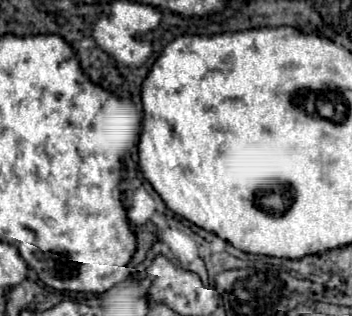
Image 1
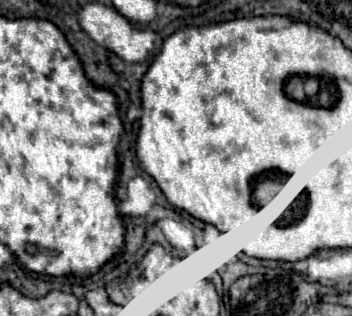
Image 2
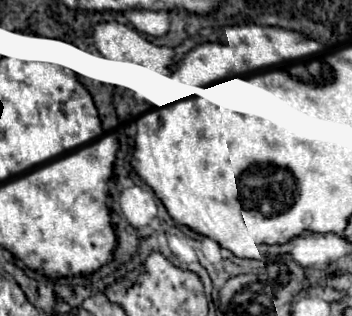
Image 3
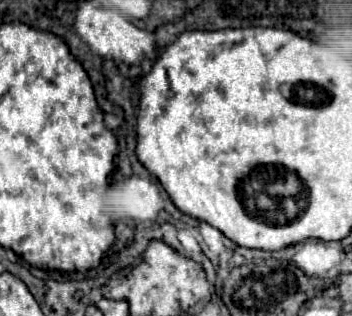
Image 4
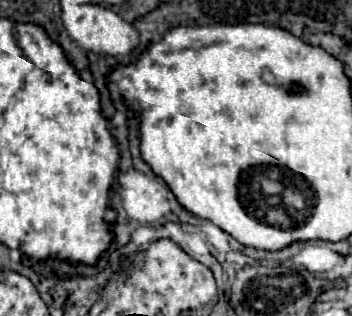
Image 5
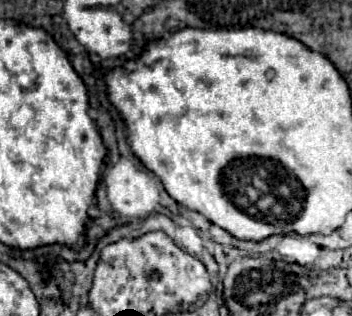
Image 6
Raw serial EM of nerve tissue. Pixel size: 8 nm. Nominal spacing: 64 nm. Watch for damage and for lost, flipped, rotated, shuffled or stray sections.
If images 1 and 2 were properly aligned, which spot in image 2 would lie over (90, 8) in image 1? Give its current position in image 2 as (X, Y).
(87, 0)

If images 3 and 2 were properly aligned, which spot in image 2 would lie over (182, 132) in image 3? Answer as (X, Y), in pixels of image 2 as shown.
(184, 115)

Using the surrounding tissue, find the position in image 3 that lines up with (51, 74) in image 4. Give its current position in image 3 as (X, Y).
(58, 101)

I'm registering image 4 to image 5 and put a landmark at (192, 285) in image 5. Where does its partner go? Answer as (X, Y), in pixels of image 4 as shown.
(184, 281)

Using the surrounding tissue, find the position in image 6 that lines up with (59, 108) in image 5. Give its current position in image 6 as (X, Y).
(51, 104)

